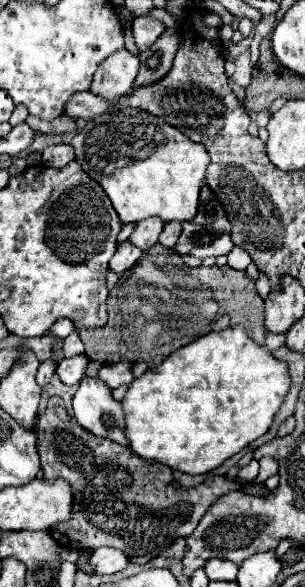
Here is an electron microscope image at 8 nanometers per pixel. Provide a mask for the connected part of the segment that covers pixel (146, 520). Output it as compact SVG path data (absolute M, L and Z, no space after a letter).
M48 401L48 409L36 421L36 429L38 429L38 453L44 469L44 479L64 477L74 487L72 517L50 529L54 541L68 549L82 551L82 549L98 549L108 545L122 549L134 563L148 563L156 555L164 553L176 539L190 535L196 529L200 517L220 495L242 487L238 479L228 479L224 475L208 475L208 479L196 487L174 489L170 485L172 481L170 467L162 463L148 463L146 459L140 459L140 455L128 451L126 447L110 439L92 435L90 431L76 425L68 417L64 401Z

